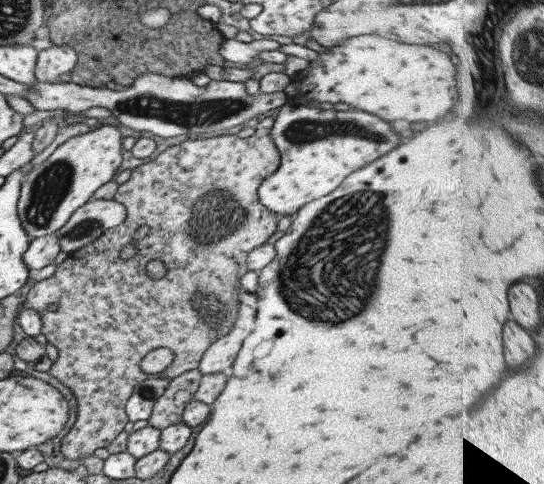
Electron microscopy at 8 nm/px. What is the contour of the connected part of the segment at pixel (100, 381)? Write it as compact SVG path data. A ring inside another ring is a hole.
M273 117L261 120L255 134L247 139L237 135L187 139L167 147L154 160L137 166L129 180L118 186L113 198L125 206L126 220L70 253L56 266L51 277L35 283L29 290L23 307L33 308L41 314L41 333L47 343L58 350L58 358L48 372L77 398L77 419L61 439L61 452L65 457L81 462L97 448L107 448L129 422L126 402L139 382L151 377L172 379L198 368L211 344L233 328L239 312L238 282L241 274L248 271L247 256L254 248L267 243L280 219L257 200L259 185L280 165L280 152L270 134L274 122ZM243 206L251 206L253 214ZM131 242L135 242L137 254L129 260L121 259L121 249ZM147 262L163 262L167 274L153 280L147 276ZM231 274L235 274L237 282L229 282ZM53 304L57 310L51 310ZM157 348L173 350L175 358L171 367L156 375L143 372L140 362L149 351Z

